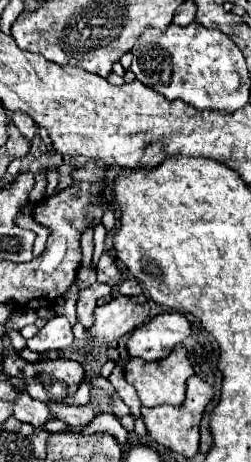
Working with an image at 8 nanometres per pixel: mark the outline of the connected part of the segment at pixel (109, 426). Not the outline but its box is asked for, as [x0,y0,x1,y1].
[80,413,129,445]

